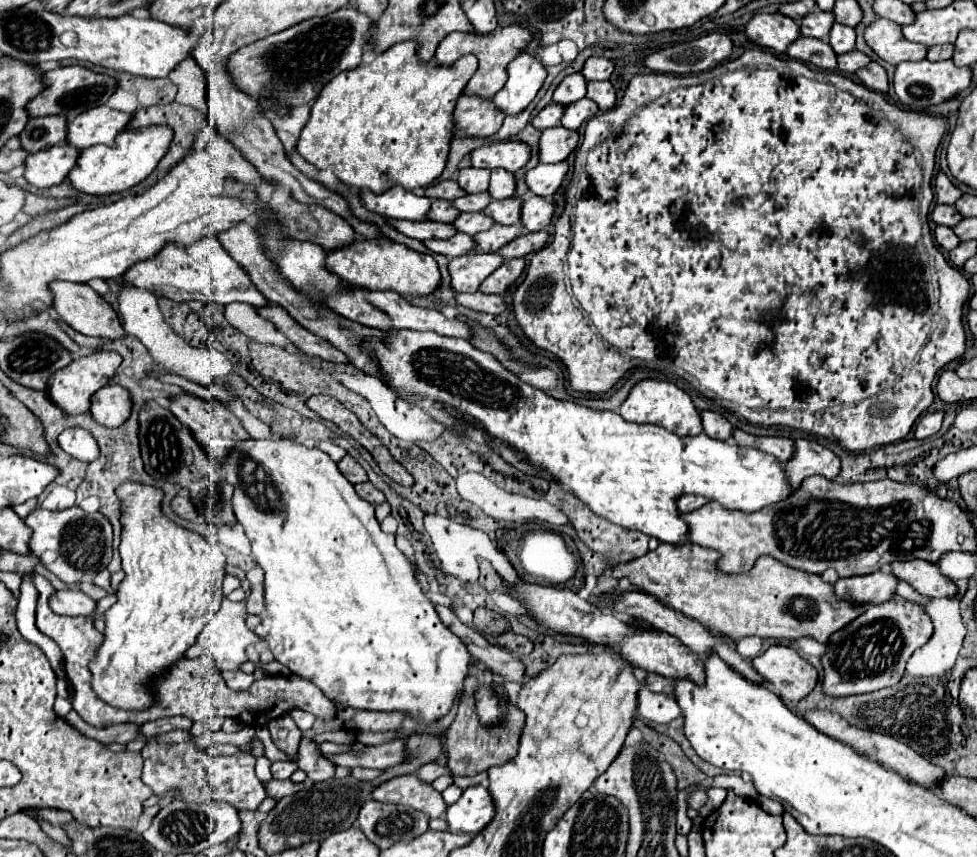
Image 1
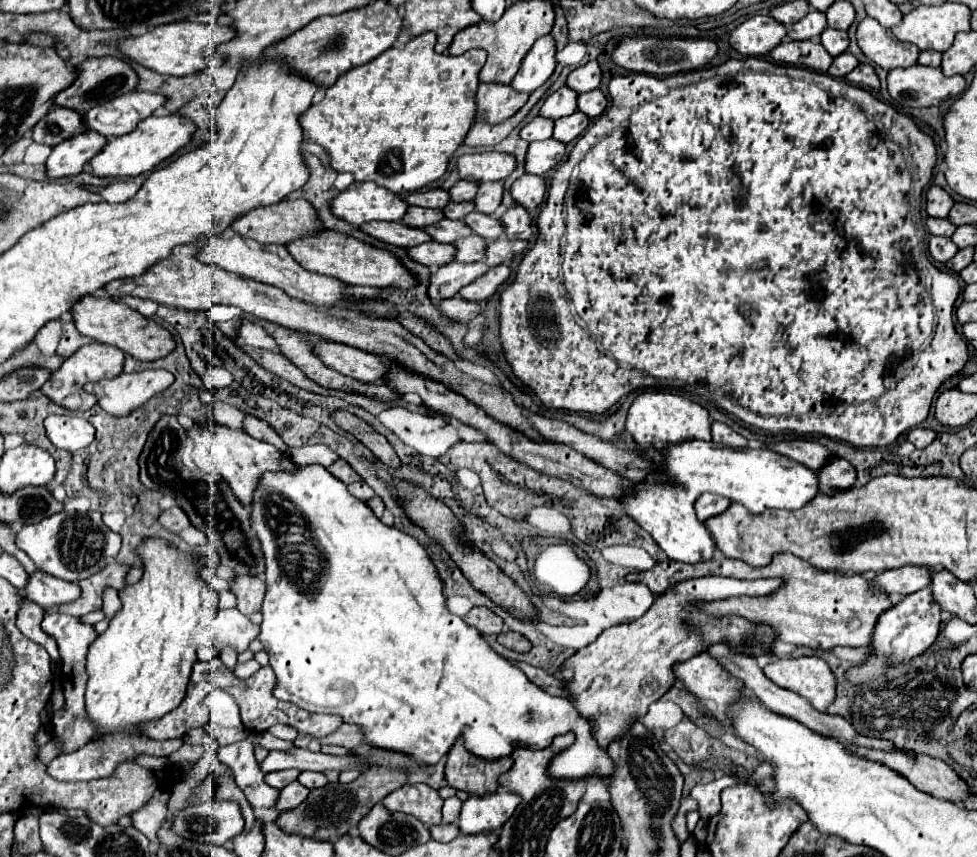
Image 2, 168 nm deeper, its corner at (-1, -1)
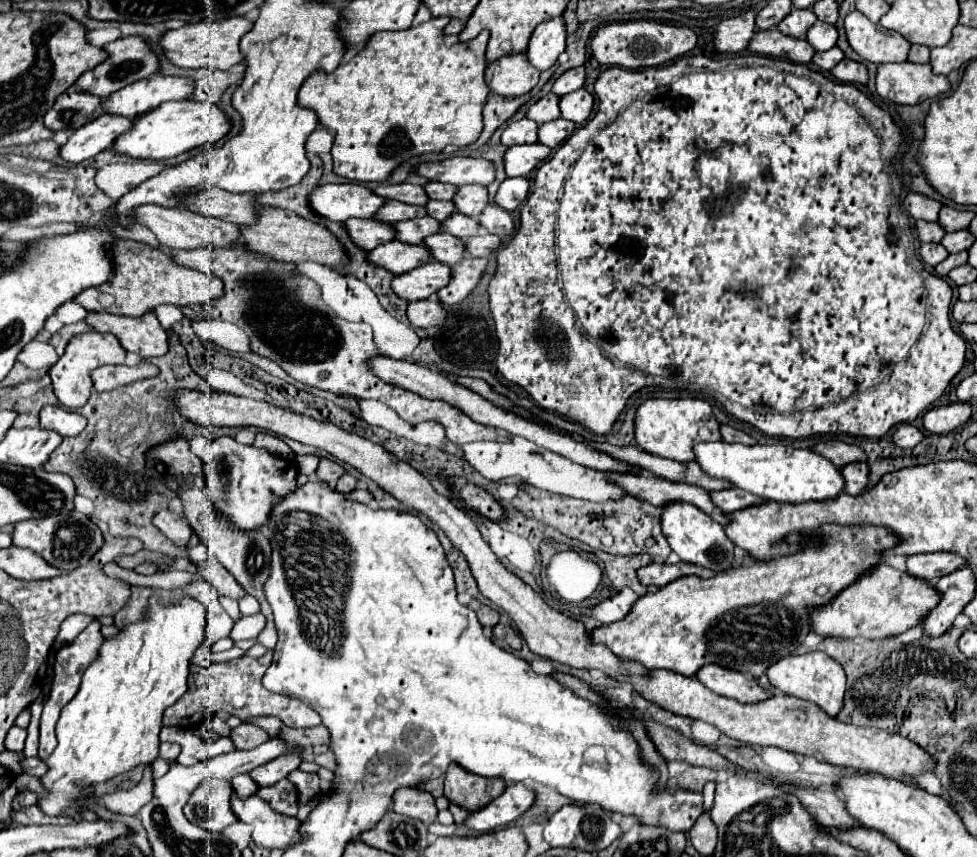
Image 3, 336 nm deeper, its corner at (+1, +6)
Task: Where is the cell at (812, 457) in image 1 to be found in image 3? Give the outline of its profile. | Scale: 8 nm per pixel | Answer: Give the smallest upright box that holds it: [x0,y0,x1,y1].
[843,463,869,495]

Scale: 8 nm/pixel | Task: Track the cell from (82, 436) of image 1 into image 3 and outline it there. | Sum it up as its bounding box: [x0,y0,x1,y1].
[41,405,87,437]

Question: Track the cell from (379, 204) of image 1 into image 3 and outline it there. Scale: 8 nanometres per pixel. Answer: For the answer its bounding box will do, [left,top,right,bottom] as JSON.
[309,183,385,223]

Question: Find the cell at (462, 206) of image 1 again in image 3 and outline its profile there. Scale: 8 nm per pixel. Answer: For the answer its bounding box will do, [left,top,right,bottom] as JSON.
[425,201,455,221]

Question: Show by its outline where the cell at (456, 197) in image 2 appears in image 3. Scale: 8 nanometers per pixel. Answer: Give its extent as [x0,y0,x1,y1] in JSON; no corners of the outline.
[423,183,457,201]

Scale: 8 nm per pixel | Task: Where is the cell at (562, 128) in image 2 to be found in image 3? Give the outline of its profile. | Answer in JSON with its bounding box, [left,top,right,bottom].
[539,119,575,149]

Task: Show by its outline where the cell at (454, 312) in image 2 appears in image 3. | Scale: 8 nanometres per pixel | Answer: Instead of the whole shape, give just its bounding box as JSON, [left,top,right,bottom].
[407,297,447,327]

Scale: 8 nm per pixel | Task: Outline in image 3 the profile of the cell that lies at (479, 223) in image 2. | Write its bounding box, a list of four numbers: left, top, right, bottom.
[441,211,481,239]

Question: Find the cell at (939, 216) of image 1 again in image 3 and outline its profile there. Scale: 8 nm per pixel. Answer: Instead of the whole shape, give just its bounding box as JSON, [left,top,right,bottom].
[915,221,945,243]

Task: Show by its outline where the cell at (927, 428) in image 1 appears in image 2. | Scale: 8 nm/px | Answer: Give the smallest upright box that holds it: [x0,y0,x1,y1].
[907,428,935,448]

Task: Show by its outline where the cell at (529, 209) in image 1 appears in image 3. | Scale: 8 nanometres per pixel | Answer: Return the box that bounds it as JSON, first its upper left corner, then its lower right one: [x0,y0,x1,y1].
[479,205,515,239]

